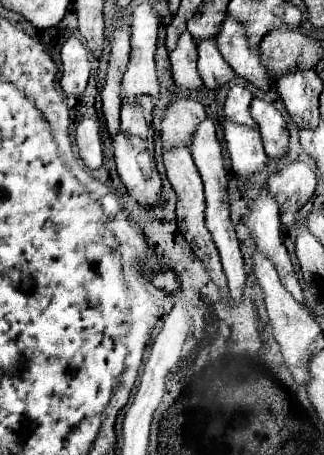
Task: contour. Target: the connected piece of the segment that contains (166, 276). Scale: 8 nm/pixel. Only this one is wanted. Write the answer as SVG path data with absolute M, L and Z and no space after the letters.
M161 271L161 273L155 273L151 277L151 283L157 285L159 289L167 291L167 293L173 293L177 291L177 277L171 273L171 271Z

